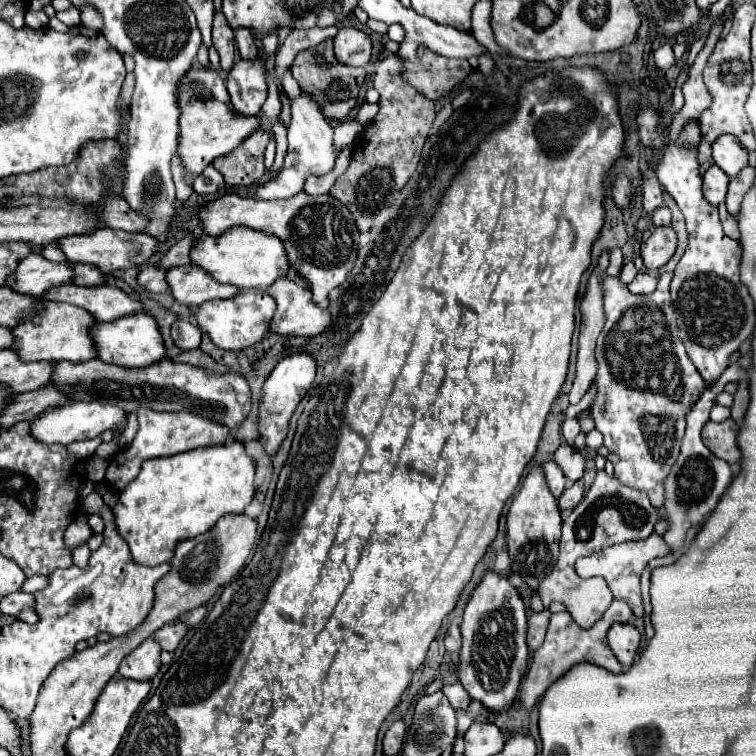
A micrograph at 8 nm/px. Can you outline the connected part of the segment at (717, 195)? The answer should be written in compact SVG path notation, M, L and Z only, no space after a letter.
M711 165L705 171L705 175L703 175L703 195L711 205L719 205L719 203L725 201L727 185L729 185L729 177L717 165Z

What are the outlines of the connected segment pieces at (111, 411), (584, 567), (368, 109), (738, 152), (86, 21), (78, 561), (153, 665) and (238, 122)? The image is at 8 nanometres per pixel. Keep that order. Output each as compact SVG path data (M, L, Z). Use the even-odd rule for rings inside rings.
M75 401L71 405L63 405L57 409L49 409L37 419L29 423L29 431L35 441L43 441L45 445L69 445L73 441L85 441L101 435L107 429L117 429L127 421L127 413L115 405L105 401Z
M653 533L653 535L649 535L647 539L641 539L641 541L625 541L625 543L619 543L619 545L611 545L611 547L607 547L603 551L591 553L587 557L581 557L575 563L575 571L577 571L579 577L595 577L595 575L603 577L607 581L607 587L611 589L611 593L615 597L627 599L633 615L635 617L643 617L643 601L641 601L641 589L639 589L641 573L643 573L643 569L647 567L647 563L651 559L663 557L669 551L671 549L665 545L663 537Z
M365 101L365 103L361 105L359 113L357 113L357 121L359 121L361 125L367 125L369 121L373 121L373 119L375 119L377 109L379 109L379 105L377 105L377 103L367 103L367 101Z
M733 135L717 137L717 143L711 145L715 163L729 175L735 177L743 167L747 167L747 149Z
M83 9L81 11L81 23L85 27L93 27L93 29L101 31L101 13L97 13L97 9Z
M87 543L77 545L77 547L75 547L71 553L73 553L73 563L75 563L77 567L85 567L85 563L89 561L89 555L91 555L91 551L89 551Z
M153 637L145 639L131 655L121 661L119 673L127 679L153 679L159 673L161 647Z
M193 65L189 69L189 73L181 79L177 103L181 105L177 155L185 171L189 171L191 175L199 175L215 157L227 155L245 137L249 137L249 133L253 133L259 127L259 117L241 117L231 113L229 93L223 87L223 79L219 71L211 67L205 69Z

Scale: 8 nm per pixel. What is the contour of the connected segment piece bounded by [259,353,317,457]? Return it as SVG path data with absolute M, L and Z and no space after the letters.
M293 353L293 355L287 355L285 359L281 359L277 363L277 367L271 371L271 375L267 377L265 387L261 391L261 399L259 399L259 443L263 445L263 449L269 457L273 457L277 453L283 439L287 437L289 419L295 413L301 399L305 397L305 393L309 391L313 379L315 379L315 371L317 371L317 367L315 367L315 361L311 355Z

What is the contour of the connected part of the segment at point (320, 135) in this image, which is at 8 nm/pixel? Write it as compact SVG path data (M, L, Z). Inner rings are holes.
M301 93L301 97L297 97L291 103L289 149L287 149L285 163L283 163L281 171L277 173L277 177L271 179L271 183L265 183L255 191L255 199L293 197L293 195L303 191L305 179L309 175L321 177L321 175L327 175L329 171L333 171L335 159L337 159L337 151L335 151L335 145L333 145L333 129L331 129L329 121L325 117L321 117L321 111L319 111L317 103L313 101L313 97L307 95L307 93Z

